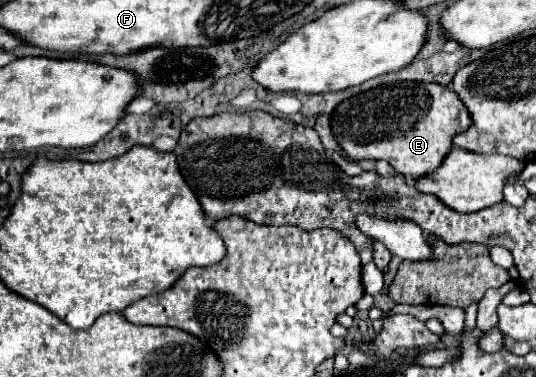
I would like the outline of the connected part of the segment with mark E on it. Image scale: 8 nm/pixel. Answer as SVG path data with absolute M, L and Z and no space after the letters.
M396 81L350 97L332 113L332 131L352 161L384 159L396 173L420 179L442 165L454 147L454 135L466 131L472 119L452 89L440 83Z

